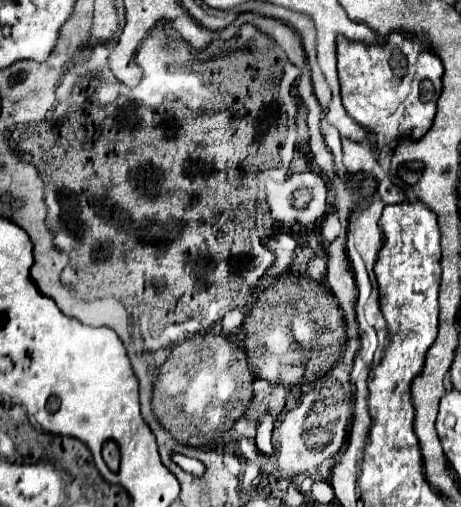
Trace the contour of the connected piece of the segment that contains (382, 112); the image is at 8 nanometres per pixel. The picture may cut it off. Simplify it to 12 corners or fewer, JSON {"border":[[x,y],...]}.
{"border":[[412,35],[338,39],[348,115],[378,147],[422,137],[442,65]]}

